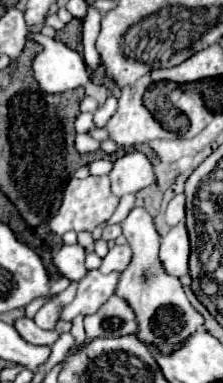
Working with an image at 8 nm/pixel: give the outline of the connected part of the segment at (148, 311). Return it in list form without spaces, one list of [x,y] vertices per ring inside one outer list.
[[[131,208],[127,218],[121,222],[123,236],[133,248],[133,260],[127,270],[123,270],[121,280],[117,284],[117,296],[121,296],[137,316],[137,332],[135,336],[149,348],[155,348],[163,356],[175,352],[189,340],[189,336],[203,328],[205,318],[191,306],[187,300],[179,278],[169,276],[165,266],[161,264],[159,252],[159,234],[155,230],[155,220],[145,208]]]

